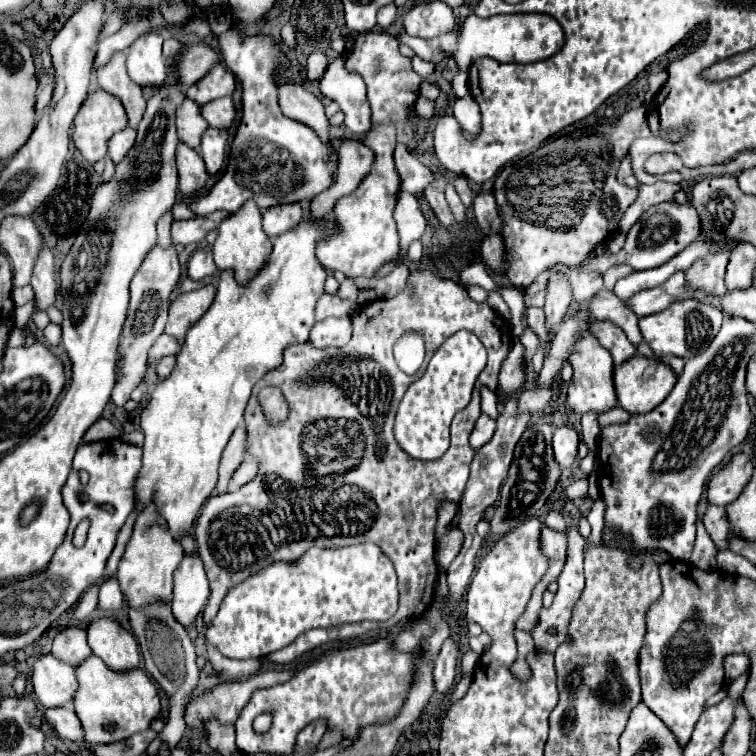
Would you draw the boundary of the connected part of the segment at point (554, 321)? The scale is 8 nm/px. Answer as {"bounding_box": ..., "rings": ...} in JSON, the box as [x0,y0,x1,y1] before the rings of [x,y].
{"bounding_box":[544,274,572,332],"rings":[[[552,274],[552,278],[550,278],[546,290],[548,290],[546,304],[544,304],[546,330],[548,330],[548,332],[554,332],[554,330],[558,328],[558,324],[562,322],[564,314],[568,312],[568,306],[572,304],[568,278],[566,278],[564,274]]]}

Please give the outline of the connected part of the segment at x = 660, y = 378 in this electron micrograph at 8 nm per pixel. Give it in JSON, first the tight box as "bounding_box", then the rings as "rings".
{"bounding_box":[616,356,676,414],"rings":[[[634,356],[626,360],[624,364],[616,366],[616,394],[618,394],[618,406],[624,408],[630,414],[646,414],[654,410],[674,388],[676,374],[668,364],[652,362],[644,356]]]}

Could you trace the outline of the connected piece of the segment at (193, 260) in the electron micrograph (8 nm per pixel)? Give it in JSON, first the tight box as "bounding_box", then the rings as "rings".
{"bounding_box":[188,248,218,280],"rings":[[[198,248],[188,260],[188,276],[192,280],[202,280],[206,276],[216,276],[218,268],[214,264],[210,248]]]}

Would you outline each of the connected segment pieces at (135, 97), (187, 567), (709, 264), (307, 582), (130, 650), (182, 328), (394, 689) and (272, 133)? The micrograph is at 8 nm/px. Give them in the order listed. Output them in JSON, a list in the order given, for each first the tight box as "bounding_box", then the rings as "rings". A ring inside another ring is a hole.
[{"bounding_box":[96,52,146,130],"rings":[[[122,52],[114,54],[104,68],[96,70],[96,82],[104,92],[120,98],[130,126],[136,130],[146,110],[146,98],[142,88],[134,84],[126,72],[126,56]]]},{"bounding_box":[172,556,210,630],"rings":[[[184,556],[174,576],[174,600],[172,600],[174,618],[188,630],[194,624],[196,616],[206,606],[208,596],[210,588],[202,560],[198,556]]]},{"bounding_box":[686,248,730,296],"rings":[[[724,248],[722,252],[716,252],[716,254],[706,254],[704,258],[696,260],[686,270],[688,282],[694,288],[704,288],[706,294],[723,296],[727,291],[724,272],[726,272],[728,258],[730,258],[728,248]]]},{"bounding_box":[206,542,398,660],"rings":[[[364,542],[336,550],[310,548],[304,558],[292,564],[272,564],[260,570],[256,576],[232,588],[232,592],[228,592],[228,596],[220,604],[220,610],[212,626],[206,630],[206,642],[214,644],[226,658],[238,658],[238,660],[260,658],[284,646],[290,646],[302,632],[310,628],[328,628],[328,626],[366,620],[385,621],[395,614],[396,608],[398,608],[396,572],[392,562],[380,552],[376,544]]]},{"bounding_box":[88,618,140,672],"rings":[[[96,618],[88,624],[88,644],[114,672],[128,672],[140,666],[140,648],[128,630],[114,618]]]},{"bounding_box":[166,284,216,344],"rings":[[[212,284],[202,286],[194,292],[178,294],[170,304],[166,334],[174,336],[182,344],[186,330],[192,324],[196,324],[200,316],[210,308],[210,304],[214,302],[214,296],[216,296],[216,288]]]},{"bounding_box":[236,640,416,754],"rings":[[[380,640],[362,648],[327,654],[302,668],[290,682],[278,684],[272,690],[256,690],[236,720],[236,744],[242,752],[272,752],[288,754],[294,750],[296,734],[316,718],[326,718],[330,728],[340,728],[344,738],[358,736],[358,730],[376,722],[390,720],[408,694],[408,676],[414,672],[416,654],[394,652],[388,640]],[[270,712],[272,726],[268,732],[258,734],[252,726],[258,714]]]},{"bounding_box":[186,28,338,216],"rings":[[[230,28],[224,34],[218,36],[220,52],[224,64],[228,70],[232,70],[240,82],[242,82],[242,124],[234,136],[232,148],[230,148],[230,160],[228,168],[218,178],[210,194],[206,196],[194,196],[188,198],[186,204],[198,214],[206,216],[216,210],[226,212],[238,212],[244,202],[250,198],[258,204],[260,210],[272,208],[276,204],[292,204],[292,202],[310,202],[320,192],[332,186],[336,168],[338,168],[338,154],[336,148],[322,142],[312,128],[308,128],[302,122],[290,120],[280,112],[278,106],[278,86],[276,78],[280,72],[280,66],[286,68],[288,60],[280,48],[276,48],[276,42],[270,36],[244,36],[236,29]],[[264,142],[270,142],[274,148],[268,154],[268,162],[262,158],[254,158],[254,162],[248,160],[248,152],[264,150]],[[254,172],[254,174],[248,174]],[[252,184],[260,190],[252,190]]]}]

